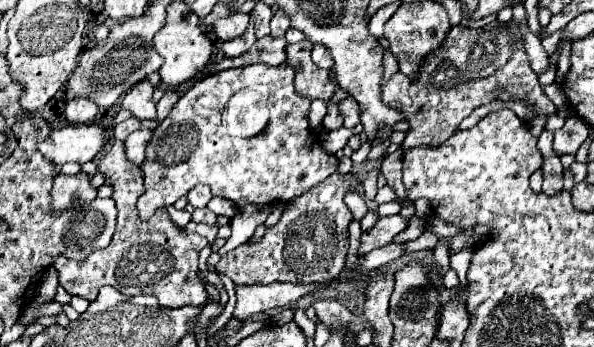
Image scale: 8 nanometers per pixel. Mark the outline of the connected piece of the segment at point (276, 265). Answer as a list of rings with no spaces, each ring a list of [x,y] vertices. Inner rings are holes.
[[[333,172],[327,180],[291,200],[281,220],[267,228],[261,240],[243,244],[221,256],[221,260],[215,264],[215,270],[229,276],[235,284],[293,282],[333,288],[339,272],[345,268],[345,254],[349,248],[351,212],[345,206],[343,196],[349,190],[355,190],[357,184],[359,182],[355,174]]]

